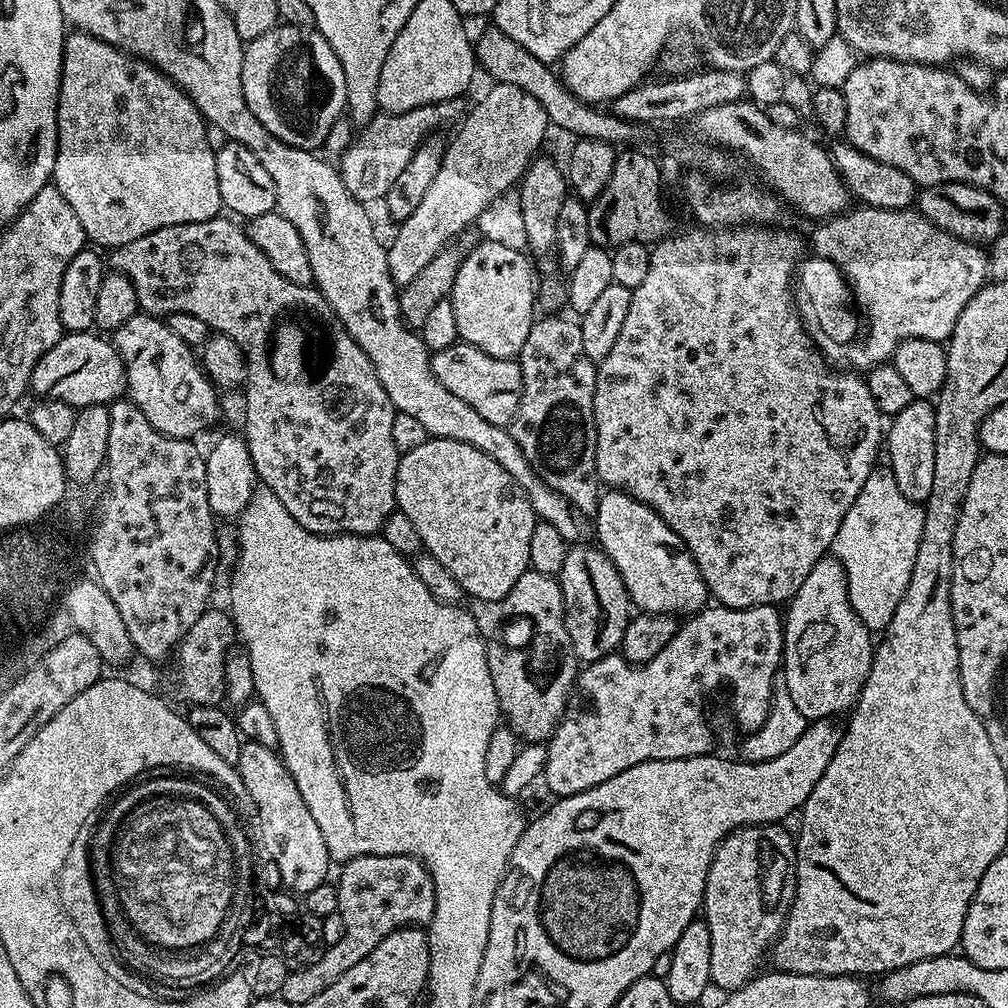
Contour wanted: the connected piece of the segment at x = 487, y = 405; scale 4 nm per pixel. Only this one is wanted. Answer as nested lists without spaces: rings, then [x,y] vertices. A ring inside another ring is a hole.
[[[457,342],[446,346],[446,350],[431,353],[434,378],[452,391],[462,402],[467,402],[486,418],[486,422],[511,425],[520,405],[522,394],[522,370],[515,359],[494,358],[474,346]]]

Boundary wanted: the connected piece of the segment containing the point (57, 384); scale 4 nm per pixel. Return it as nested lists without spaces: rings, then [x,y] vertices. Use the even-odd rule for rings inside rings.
[[[91,331],[61,335],[60,340],[35,364],[29,380],[31,391],[38,393],[38,396],[62,401],[77,410],[88,408],[90,405],[106,406],[113,400],[119,399],[123,395],[122,390],[125,391],[127,385],[127,367],[115,345],[105,340],[107,340],[105,337]]]

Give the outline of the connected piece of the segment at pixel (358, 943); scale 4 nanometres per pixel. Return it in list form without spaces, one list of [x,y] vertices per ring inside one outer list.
[[[359,856],[347,861],[340,872],[340,880],[336,884],[336,893],[342,902],[342,913],[345,918],[345,936],[340,942],[327,946],[322,958],[318,962],[308,965],[307,968],[297,968],[289,971],[286,982],[282,982],[282,990],[278,993],[280,999],[289,1006],[303,1006],[310,1002],[310,998],[318,998],[326,986],[334,986],[350,966],[358,966],[382,938],[386,938],[396,928],[407,928],[409,926],[427,926],[432,923],[432,915],[436,906],[436,890],[432,875],[428,872],[426,865],[414,856]]]

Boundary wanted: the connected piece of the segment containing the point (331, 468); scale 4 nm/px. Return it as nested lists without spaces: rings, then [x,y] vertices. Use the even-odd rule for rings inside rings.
[[[221,214],[206,222],[190,222],[189,224],[175,224],[154,230],[142,238],[134,238],[121,248],[113,248],[110,252],[110,264],[115,271],[122,273],[131,282],[136,291],[136,303],[145,313],[157,318],[167,318],[174,312],[182,314],[194,314],[194,318],[202,318],[202,322],[208,324],[213,333],[226,336],[233,340],[242,350],[245,362],[248,366],[248,376],[244,392],[244,416],[248,421],[242,429],[246,437],[248,453],[252,459],[252,465],[256,471],[257,481],[263,487],[274,490],[278,494],[278,502],[290,510],[290,518],[298,522],[306,530],[317,532],[320,536],[338,536],[351,534],[354,536],[371,536],[379,533],[384,527],[386,518],[390,518],[392,512],[397,511],[396,506],[396,475],[398,474],[398,462],[402,453],[398,446],[394,446],[394,418],[396,408],[390,402],[390,394],[382,390],[382,382],[378,382],[378,374],[374,374],[374,366],[370,358],[350,338],[350,334],[342,326],[342,322],[334,314],[334,310],[326,302],[326,298],[315,287],[306,284],[290,282],[276,267],[266,258],[262,249],[254,244],[243,227],[235,224],[235,219]]]

